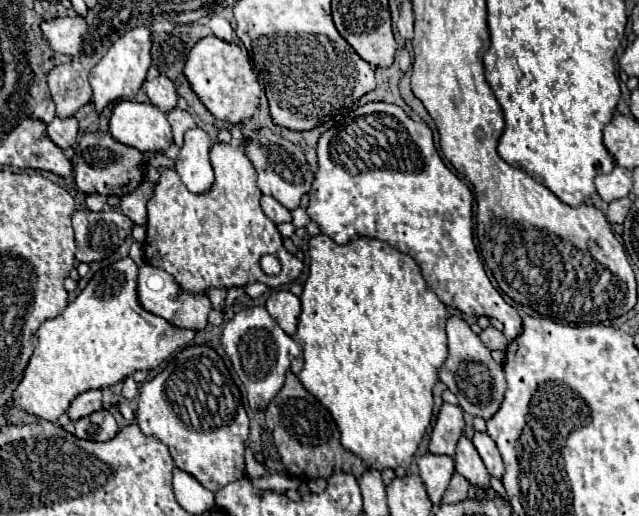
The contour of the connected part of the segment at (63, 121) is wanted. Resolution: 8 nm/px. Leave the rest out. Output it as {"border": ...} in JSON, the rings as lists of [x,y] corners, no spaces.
{"border":[[[67,116],[67,118],[55,118],[49,126],[47,126],[49,138],[59,146],[59,148],[69,148],[75,144],[77,140],[77,132],[79,132],[79,122],[75,116]]]}

